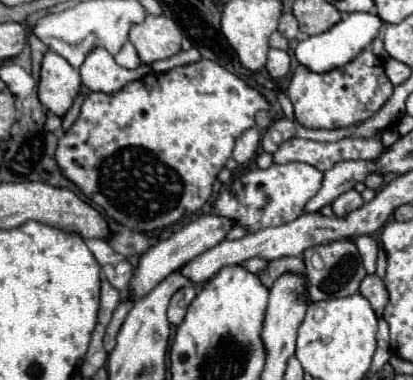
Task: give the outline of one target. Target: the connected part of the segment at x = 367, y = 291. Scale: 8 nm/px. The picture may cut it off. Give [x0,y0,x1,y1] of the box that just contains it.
[359,275,389,317]

